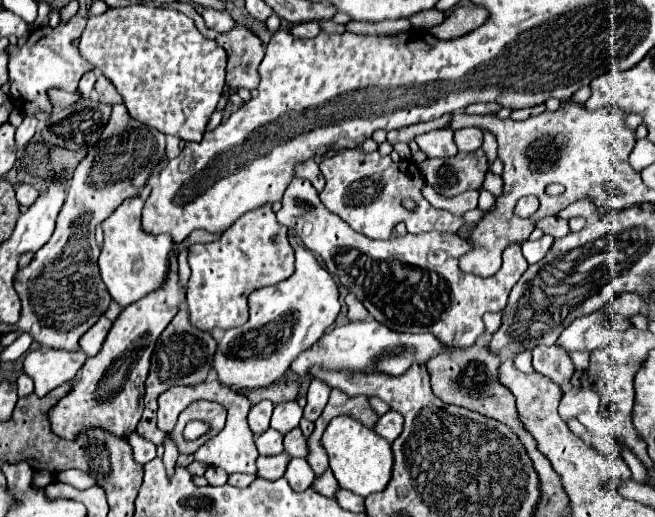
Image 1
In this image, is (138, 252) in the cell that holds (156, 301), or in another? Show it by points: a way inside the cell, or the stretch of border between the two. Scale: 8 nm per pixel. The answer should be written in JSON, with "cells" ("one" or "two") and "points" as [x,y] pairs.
{"cells":"two","points":[[123,309],[149,295],[151,292],[157,291],[157,288],[164,284],[167,275]]}

